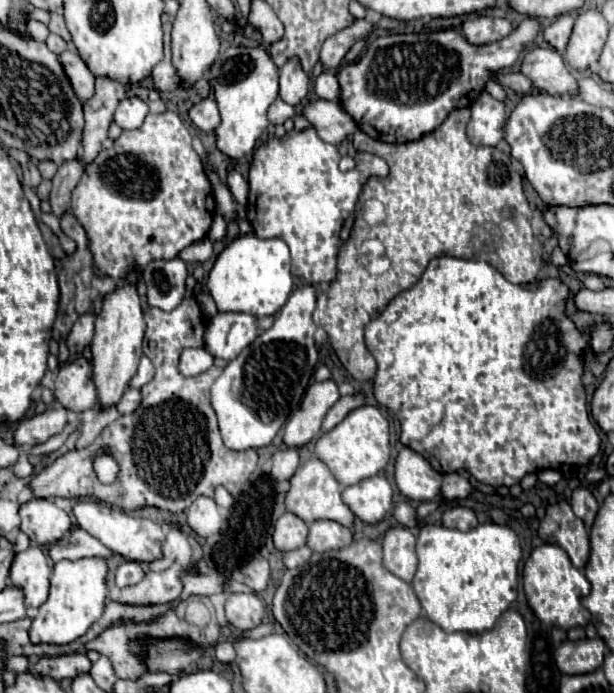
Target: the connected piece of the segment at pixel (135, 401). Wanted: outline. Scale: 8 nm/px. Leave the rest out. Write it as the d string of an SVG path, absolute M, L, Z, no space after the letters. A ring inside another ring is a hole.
M129 388L129 390L121 396L121 400L119 400L119 404L117 404L115 408L119 410L119 414L131 414L131 412L137 410L139 404L141 404L141 392Z

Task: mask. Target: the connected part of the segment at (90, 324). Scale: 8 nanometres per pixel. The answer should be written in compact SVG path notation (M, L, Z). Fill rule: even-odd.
M83 314L77 318L71 334L67 336L67 348L71 354L81 354L85 346L93 340L95 334L95 316L93 314Z

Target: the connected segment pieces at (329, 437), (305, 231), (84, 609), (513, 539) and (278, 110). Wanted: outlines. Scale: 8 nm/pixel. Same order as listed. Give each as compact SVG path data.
M377 406L355 408L333 430L319 436L315 454L329 466L331 474L337 478L337 482L341 482L341 486L357 484L363 478L379 474L387 466L391 454L389 422Z
M307 128L305 132L291 130L283 138L271 138L265 146L259 146L253 152L253 162L249 170L247 220L251 222L259 238L283 238L291 248L293 274L305 278L313 286L335 280L337 252L345 244L353 228L353 212L363 184L371 176L385 178L389 174L387 164L383 160L373 160L373 156L367 152L361 152L355 158L357 166L349 172L339 170L340 159L341 155L335 145L323 142L313 128Z
M83 558L83 560L61 560L53 566L51 592L47 602L37 610L29 636L33 642L45 644L69 644L83 636L89 626L103 614L107 598L107 562L105 558Z
M423 524L417 536L415 552L419 558L413 576L413 590L431 622L437 622L445 632L485 632L491 630L497 618L509 608L517 596L517 564L521 560L521 546L517 534L499 524L479 524L469 532L451 530L445 526Z
M277 98L273 102L273 106L269 108L269 122L271 124L283 124L287 118L293 118L293 116L295 116L293 106L289 106L287 102L283 102L281 98Z

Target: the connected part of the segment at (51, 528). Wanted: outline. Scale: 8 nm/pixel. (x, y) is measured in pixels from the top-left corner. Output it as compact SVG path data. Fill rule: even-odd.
M35 498L21 504L21 530L39 546L59 542L72 527L74 500L62 498Z

